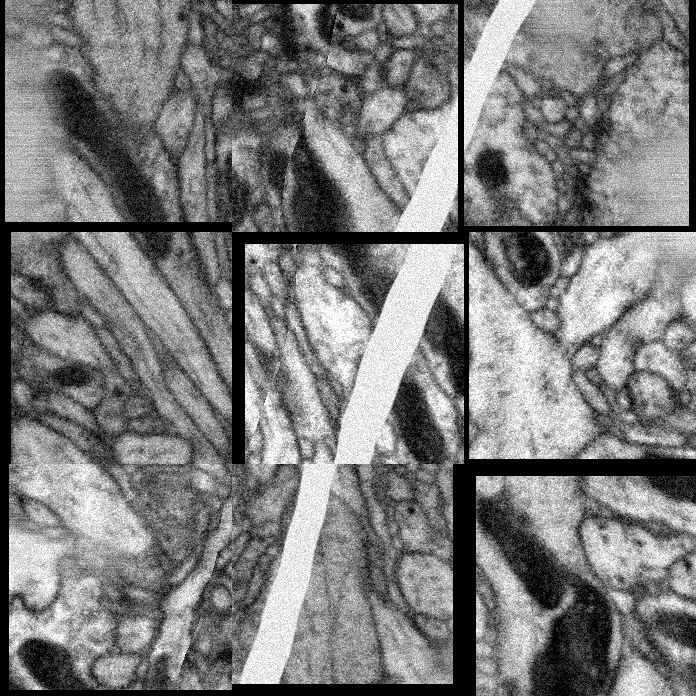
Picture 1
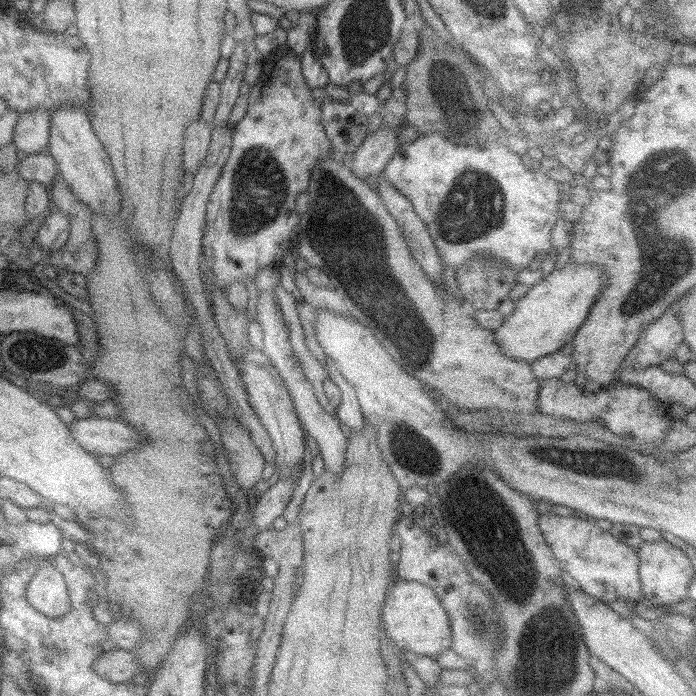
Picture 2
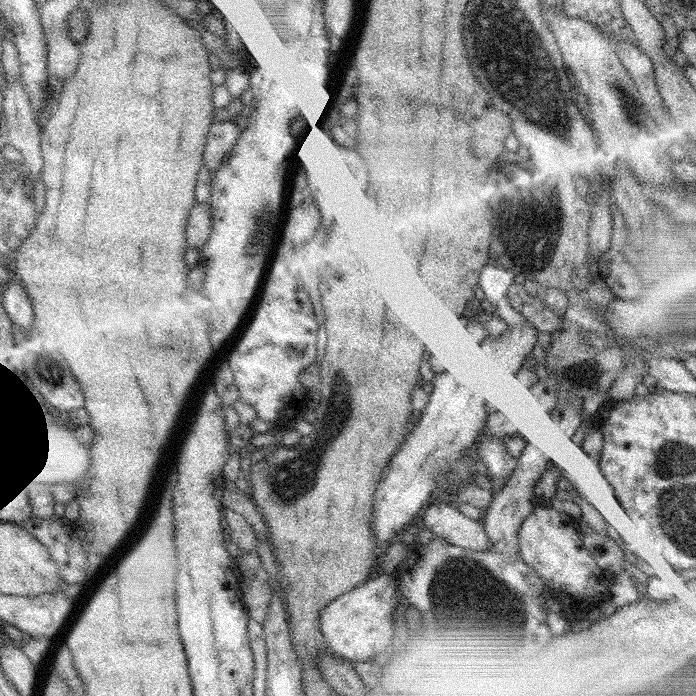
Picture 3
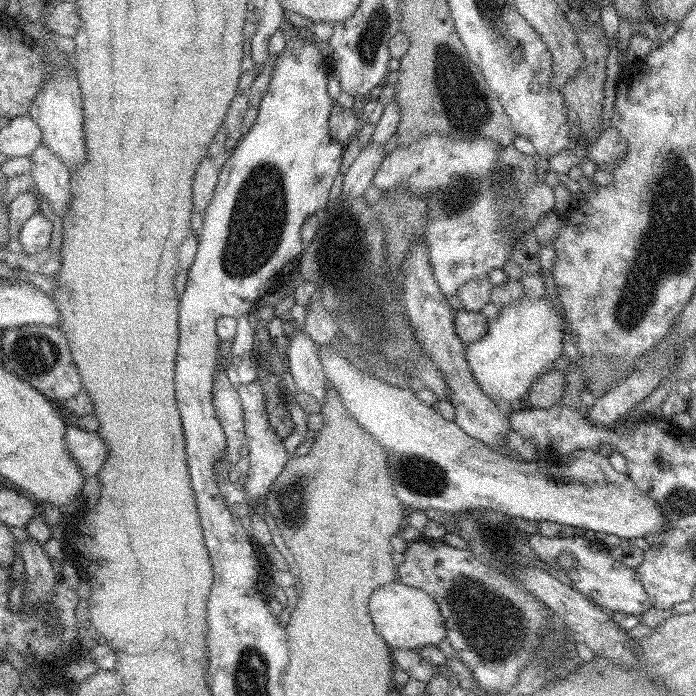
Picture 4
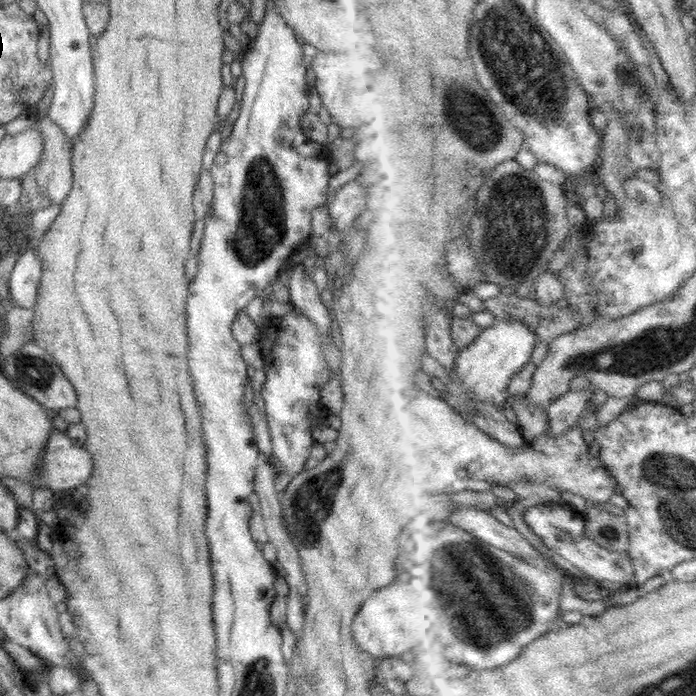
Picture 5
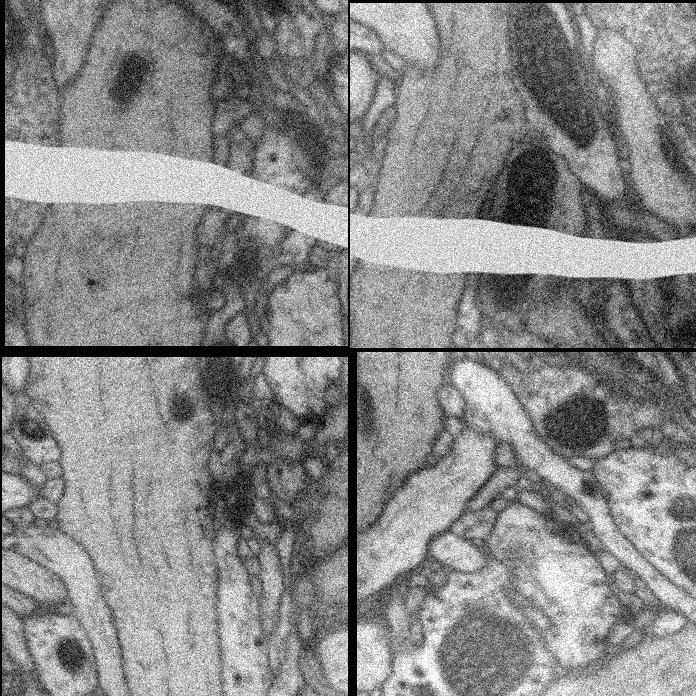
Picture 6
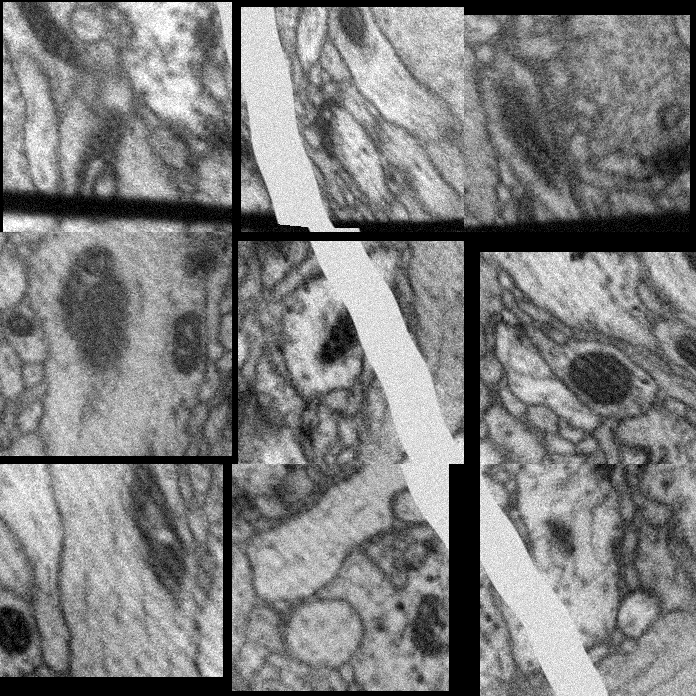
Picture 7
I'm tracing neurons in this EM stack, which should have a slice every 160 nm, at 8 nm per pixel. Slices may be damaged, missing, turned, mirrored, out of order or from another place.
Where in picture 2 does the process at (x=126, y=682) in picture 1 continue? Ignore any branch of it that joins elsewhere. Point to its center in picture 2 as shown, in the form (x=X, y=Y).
(x=118, y=667)

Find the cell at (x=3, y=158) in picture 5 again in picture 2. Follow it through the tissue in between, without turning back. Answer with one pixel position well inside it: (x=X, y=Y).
(x=31, y=134)

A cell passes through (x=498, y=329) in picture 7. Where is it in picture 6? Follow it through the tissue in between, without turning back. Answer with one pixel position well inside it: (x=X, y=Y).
(x=490, y=407)

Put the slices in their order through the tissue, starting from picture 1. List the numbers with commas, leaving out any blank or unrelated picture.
1, 2, 4, 5, 3, 6, 7

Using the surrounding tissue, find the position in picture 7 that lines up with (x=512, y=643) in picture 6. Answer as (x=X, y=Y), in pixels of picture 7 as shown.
(x=500, y=617)

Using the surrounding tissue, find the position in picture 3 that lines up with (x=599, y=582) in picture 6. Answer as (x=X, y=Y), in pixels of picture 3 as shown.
(x=578, y=553)

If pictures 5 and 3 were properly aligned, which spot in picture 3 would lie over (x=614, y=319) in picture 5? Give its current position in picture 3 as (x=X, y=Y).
(x=626, y=303)

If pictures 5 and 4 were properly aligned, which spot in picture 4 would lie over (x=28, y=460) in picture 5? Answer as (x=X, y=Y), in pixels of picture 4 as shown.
(x=29, y=455)

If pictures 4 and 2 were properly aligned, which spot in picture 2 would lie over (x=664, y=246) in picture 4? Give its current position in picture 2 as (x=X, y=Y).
(x=669, y=247)

